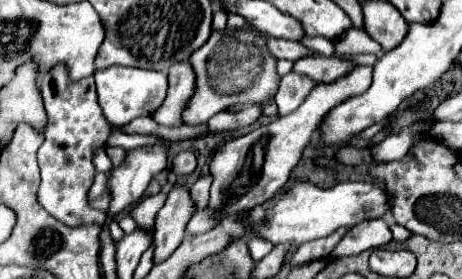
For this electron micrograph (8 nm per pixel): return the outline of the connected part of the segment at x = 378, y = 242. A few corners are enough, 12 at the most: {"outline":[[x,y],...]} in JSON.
{"outline":[[383,218],[353,226],[331,258],[385,246],[391,230]]}

